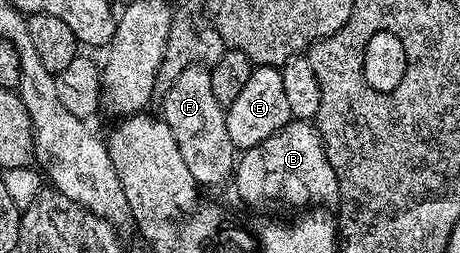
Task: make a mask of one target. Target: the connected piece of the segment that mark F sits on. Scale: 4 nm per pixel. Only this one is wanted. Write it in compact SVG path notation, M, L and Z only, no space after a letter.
M204 64L192 65L171 83L163 95L165 113L163 120L171 127L175 143L179 143L179 155L187 163L187 171L197 181L198 186L221 185L230 180L235 168L235 150L231 135L227 135L226 110L211 95L211 75Z

